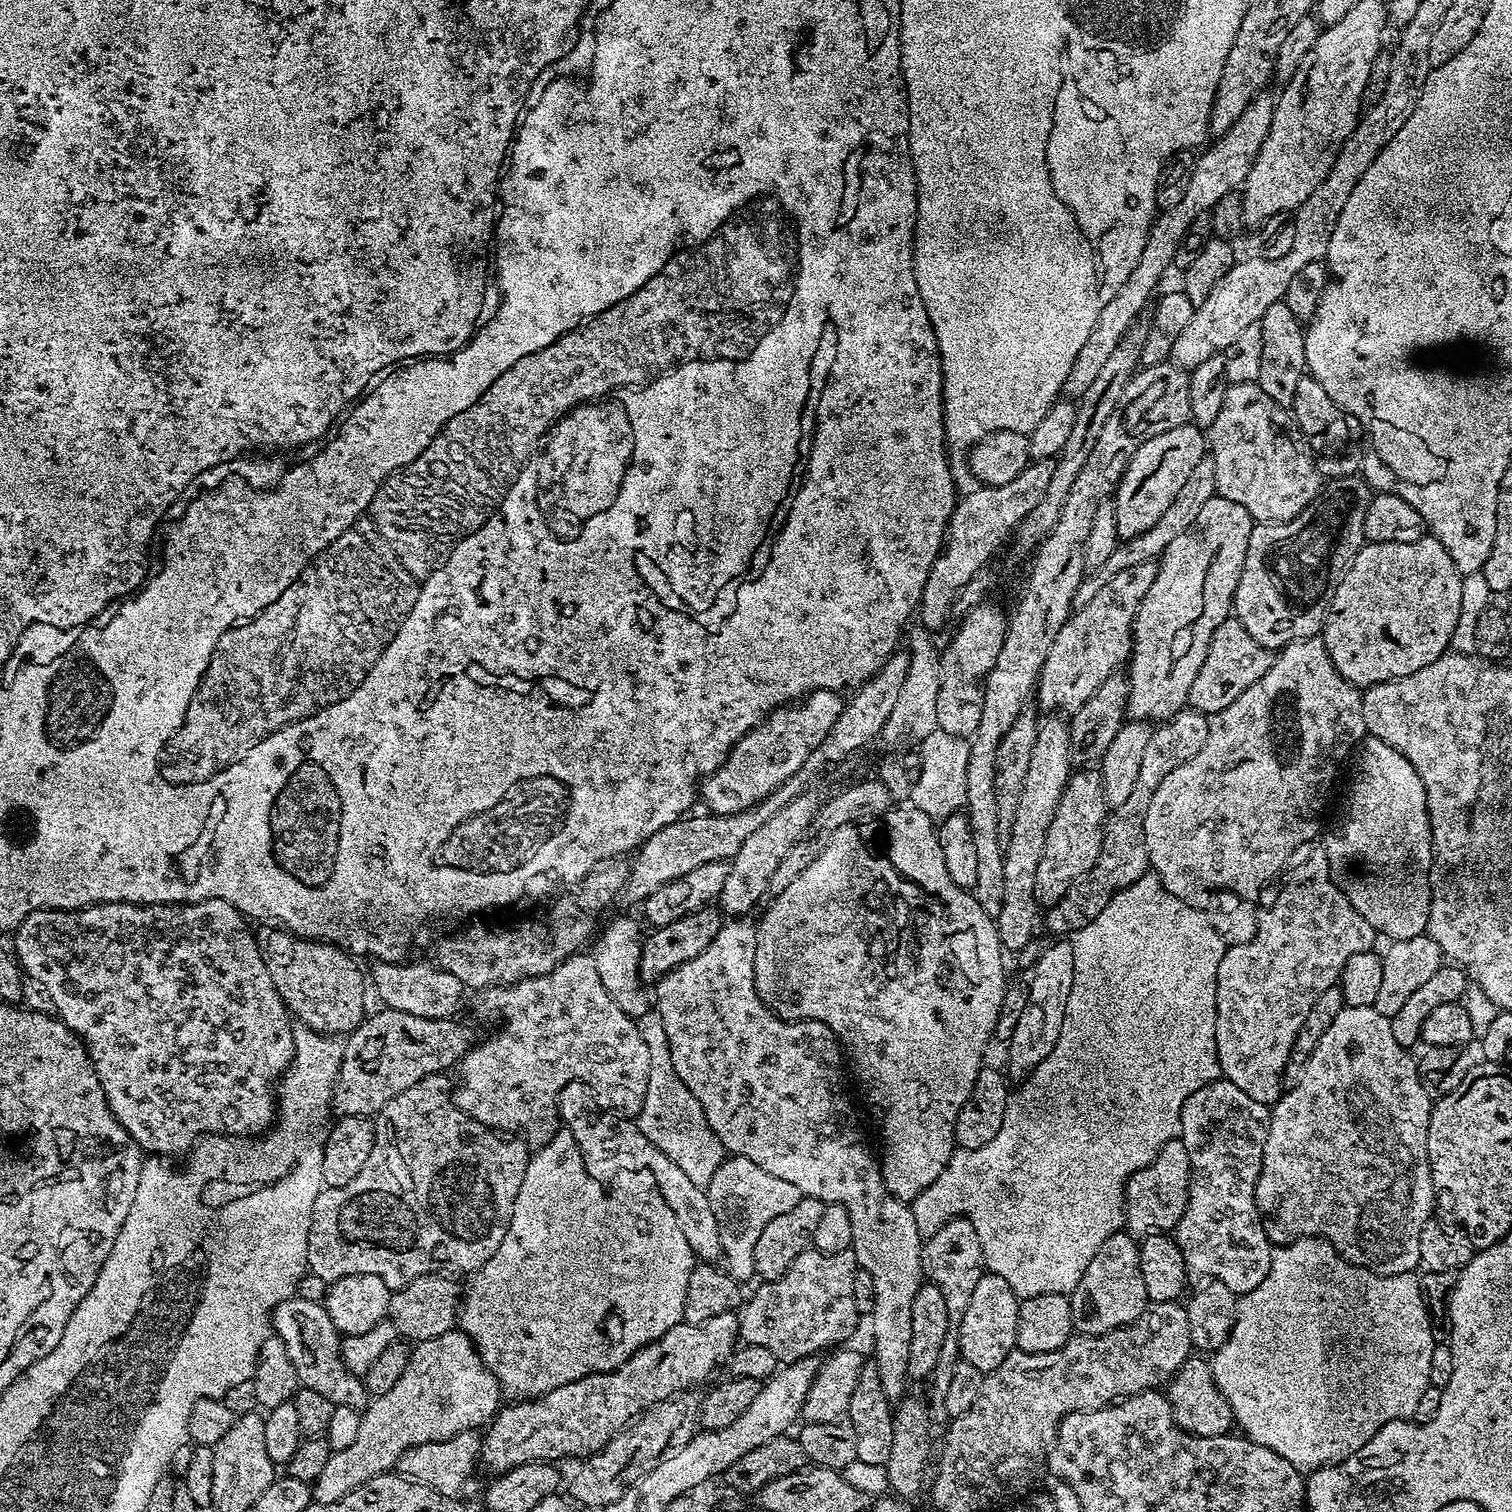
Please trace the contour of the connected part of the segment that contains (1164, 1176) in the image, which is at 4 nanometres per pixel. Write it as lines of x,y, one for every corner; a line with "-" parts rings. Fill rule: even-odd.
1183,1139
1166,1142
1162,1150
1142,1170
1138,1170
1124,1187
1124,1222
1128,1235
1137,1238
1153,1236
1156,1232
1171,1233
1179,1222
1188,1201
1190,1186
1190,1154
1186,1154

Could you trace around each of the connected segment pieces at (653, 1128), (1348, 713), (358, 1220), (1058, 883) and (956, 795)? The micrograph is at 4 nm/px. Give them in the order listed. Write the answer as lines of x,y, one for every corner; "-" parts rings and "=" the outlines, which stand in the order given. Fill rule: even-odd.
648,1010
638,1016
636,1025
642,1034
642,1040
646,1042
646,1050
650,1050
650,1082
646,1082
646,1098
638,1117
638,1129
658,1150
666,1154
666,1157
673,1159
696,1184
706,1186
710,1182
714,1170
718,1170
718,1166
726,1159
724,1146
714,1134
714,1130
710,1128
710,1122
706,1122
706,1114
702,1110
702,1106
698,1106
698,1098
694,1098
694,1094
690,1094
690,1090
686,1090
682,1078
678,1078
678,1074
674,1070
666,1030
662,1030
660,1015
655,1010
-
670,1138
674,1142
672,1148
686,1148
686,1154
684,1154
684,1150
670,1150
=
1323,635
1290,642
1286,647
1279,649
1270,670
1266,670
1266,674
1262,674
1262,678
1258,678
1254,682
1254,686
1250,686
1250,690
1238,694
1238,698
1234,698
1234,702
1230,702
1230,706
1226,706
1226,710
1217,712
1209,719
1206,742
1203,743
1202,750
1198,750
1198,754
1194,754
1186,762
1182,762
1182,766
1178,766
1178,770
1170,770
1170,774
1166,774
1166,778
1162,778
1162,786
1158,786
1158,790
1154,790
1154,798
1150,798
1150,810
1146,810
1146,850
1151,871
1155,872
1164,888
1170,894
1174,894
1174,898
1184,900
1187,904
1199,905
1213,892
1221,890
1233,892
1242,898
1255,901
1256,895
1276,875
1279,877
1285,871
1286,865
1293,859
1293,857
1291,858
1292,851
1300,847
1303,849
1305,845
1312,842
1307,842
1307,840
1314,839
1316,835
1317,839
1321,835
1320,819
1324,816
1324,807
1328,804
1328,795
1331,794
1332,783
1336,780
1336,767
1348,755
1350,755
1349,757
1353,755
1354,749
1365,739
1365,736
1361,689
1342,678
1342,674
1338,674
1324,645
=
444,1074
427,1076
414,1082
410,1090
402,1090
398,1098
390,1098
374,1117
374,1150
358,1178
346,1186
326,1186
320,1191
308,1231
308,1266
313,1275
331,1282
354,1274
374,1274
395,1290
429,1272
457,1268
475,1273
502,1246
530,1150
523,1139
505,1138
464,1113
456,1105
454,1084
448,1078
=
1084,772
1081,776
1073,775
1060,799
1058,810
1054,814
1054,822
1050,822
1050,830
1046,830
1046,847
1042,849
1042,862
1038,862
1038,878
1034,878
1034,898
1041,909
1047,910
1055,906
1070,890
1070,886
1081,880
1092,870
1094,862
1098,862
1098,854
1102,854
1102,838
1106,823
1106,805
1100,791
1100,773
=
935,729
918,746
920,772
912,784
910,802
933,820
943,820
966,806
966,766
969,764
969,741

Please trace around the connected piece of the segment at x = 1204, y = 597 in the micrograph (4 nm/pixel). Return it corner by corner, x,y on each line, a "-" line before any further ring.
1211,496
1206,506
1198,510
1198,518
1194,518
1192,525
1182,530
1182,534
1178,534
1178,538
1174,538
1160,555
1154,582
1136,608
1136,620
1132,623
1132,654
1126,661
1126,712
1133,721
1163,722
1187,705
1190,686
1194,686
1194,677
1198,675
1202,662
1206,662
1210,638
1214,638
1214,630
1218,630
1220,623
1229,619
1232,612
1232,599
1246,562
1246,546
1250,542
1253,523
1246,506
1230,502
1230,498

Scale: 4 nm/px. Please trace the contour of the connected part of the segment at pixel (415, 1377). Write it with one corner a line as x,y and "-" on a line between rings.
463,1330
419,1341
412,1348
410,1366
406,1366
402,1378
363,1411
358,1439
346,1450
333,1452
330,1462
326,1462
326,1470
314,1482
315,1503
338,1502
370,1478
391,1473
414,1446
442,1442
479,1429
501,1407
502,1389
496,1375
485,1366
476,1345

